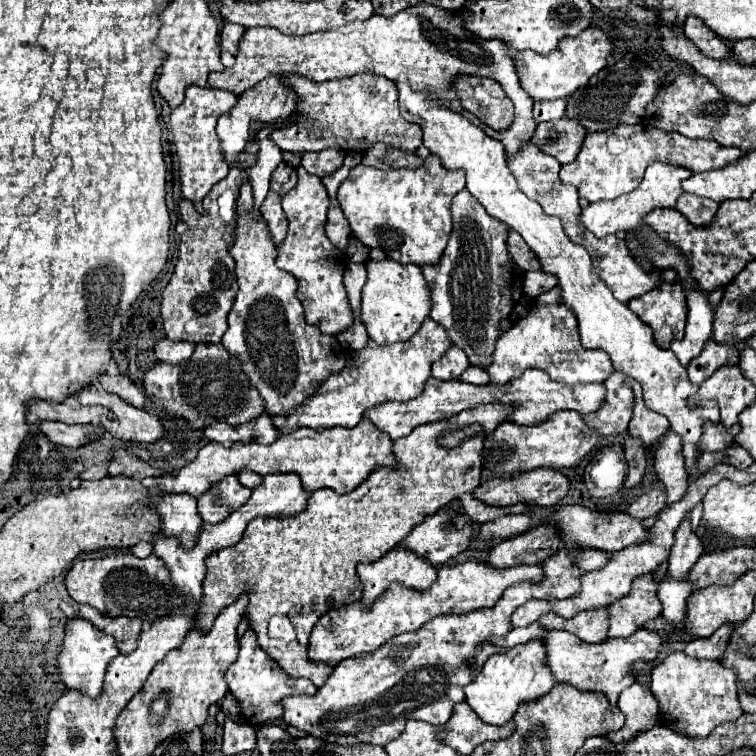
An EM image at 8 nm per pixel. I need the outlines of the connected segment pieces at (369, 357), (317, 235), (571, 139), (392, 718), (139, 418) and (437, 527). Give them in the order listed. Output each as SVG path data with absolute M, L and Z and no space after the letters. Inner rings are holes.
M426 318L420 330L412 336L412 340L396 342L390 346L378 346L368 344L366 348L352 352L342 372L332 374L292 416L276 416L274 426L280 432L292 432L296 428L308 426L316 430L332 428L332 426L344 426L354 428L360 422L360 416L364 408L370 408L372 404L384 402L384 400L410 400L418 396L430 378L430 366L440 360L446 350L452 346L446 330L436 324L432 318Z
M302 166L298 170L298 184L282 198L282 208L288 218L288 236L278 246L276 266L294 274L298 280L296 296L304 306L308 324L318 326L324 334L338 334L354 324L354 312L348 302L346 288L342 284L342 274L346 266L346 254L336 250L326 238L326 212L330 206L328 192L318 176L308 174Z
M560 118L554 122L538 124L532 140L542 152L554 156L560 164L576 160L586 138L586 130L570 118Z
M566 544L558 554L550 556L548 560L544 560L542 568L546 574L544 584L516 584L512 588L508 588L508 592L504 592L504 596L498 600L496 608L484 608L484 610L474 610L468 612L464 616L436 616L432 618L428 624L424 624L422 628L414 630L414 632L404 632L394 636L392 640L388 640L384 646L380 646L378 650L370 652L370 654L360 654L360 656L352 656L342 660L332 676L328 678L328 682L318 688L318 692L314 696L292 696L292 698L284 698L282 700L282 722L300 730L306 730L308 734L328 740L328 742L338 742L338 744L360 744L360 742L368 742L368 744L378 744L384 746L388 744L388 740L394 740L396 736L400 736L400 732L404 730L404 724L408 720L424 720L428 724L446 724L454 712L454 706L458 702L464 700L464 686L470 684L474 680L474 676L480 672L482 664L486 658L480 658L480 650L486 648L482 642L486 642L488 636L496 634L496 636L504 636L506 632L512 630L512 626L508 624L510 614L526 604L532 598L564 598L564 596L572 596L572 592L576 592L576 588L580 586L578 578L580 578L580 570L572 568L572 560L568 556L568 552L572 548L576 548L578 544ZM430 668L430 682L418 682L416 674L420 670Z
M86 388L82 392L76 392L74 396L84 406L100 404L110 408L114 412L114 420L106 420L106 430L112 432L118 440L134 444L152 444L166 434L166 428L162 426L158 416L126 404L116 394L108 394L100 388Z
M442 508L436 514L426 516L424 522L416 524L400 546L414 552L422 560L428 560L432 566L440 566L448 558L466 550L470 536L472 522L468 516Z

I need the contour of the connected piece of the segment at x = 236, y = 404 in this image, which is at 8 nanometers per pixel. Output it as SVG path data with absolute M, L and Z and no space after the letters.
M198 344L184 364L158 362L144 374L144 392L158 414L182 416L192 428L206 428L216 420L236 426L264 414L260 394L248 384L240 360L230 356L222 344Z

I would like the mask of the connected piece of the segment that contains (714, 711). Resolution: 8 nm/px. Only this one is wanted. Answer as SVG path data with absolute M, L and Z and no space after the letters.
M680 650L654 664L650 688L658 700L660 724L694 740L706 738L716 726L734 722L742 714L736 698L736 672L714 660L708 662L690 658Z

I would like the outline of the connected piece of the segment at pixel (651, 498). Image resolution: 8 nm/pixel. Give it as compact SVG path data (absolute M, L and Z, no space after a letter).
M654 488L654 490L648 490L648 492L640 494L634 502L626 504L626 506L624 506L624 512L630 514L632 518L642 520L642 518L654 516L664 504L666 504L666 492Z

